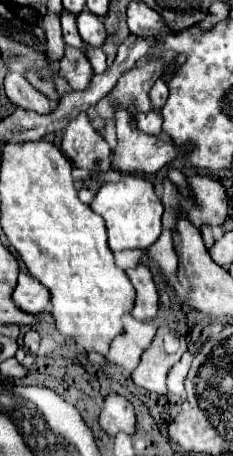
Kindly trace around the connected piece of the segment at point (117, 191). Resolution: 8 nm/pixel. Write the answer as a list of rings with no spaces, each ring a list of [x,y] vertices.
[[[125,175],[117,183],[105,183],[89,203],[89,207],[99,213],[107,223],[109,233],[109,249],[123,251],[123,249],[147,249],[157,241],[161,235],[161,215],[163,215],[163,203],[155,193],[155,187],[143,179]]]

